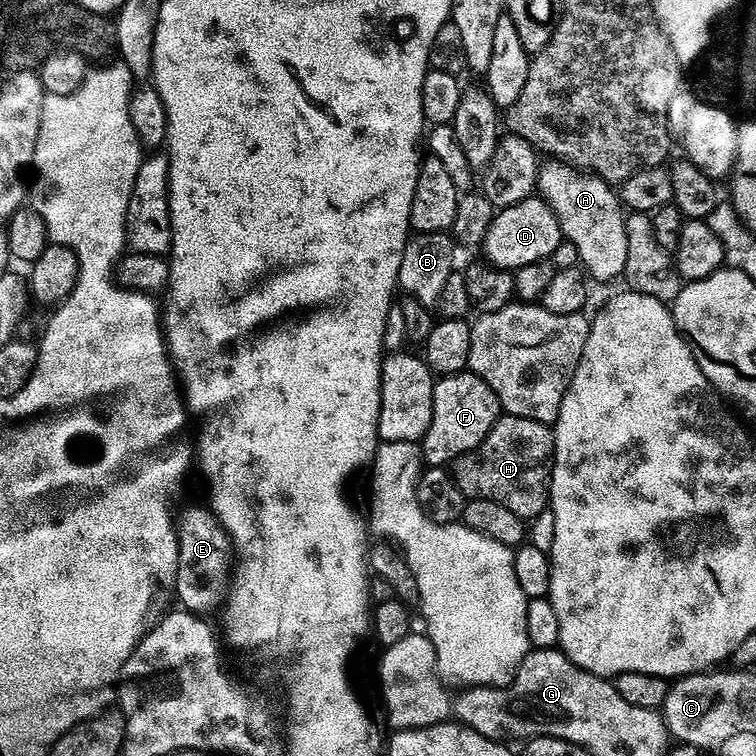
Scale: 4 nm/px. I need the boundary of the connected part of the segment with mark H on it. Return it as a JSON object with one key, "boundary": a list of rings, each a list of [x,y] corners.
{"boundary":[[[501,415],[490,434],[474,450],[462,454],[450,465],[450,475],[468,500],[490,498],[531,522],[549,507],[548,486],[552,482],[554,432],[542,422],[521,416]]]}

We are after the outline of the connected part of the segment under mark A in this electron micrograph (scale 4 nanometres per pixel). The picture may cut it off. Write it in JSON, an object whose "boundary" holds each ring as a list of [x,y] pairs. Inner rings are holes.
{"boundary":[[[548,158],[539,165],[536,188],[554,210],[560,223],[561,237],[578,250],[585,273],[593,281],[623,277],[626,266],[626,212],[613,185],[566,160]]]}

